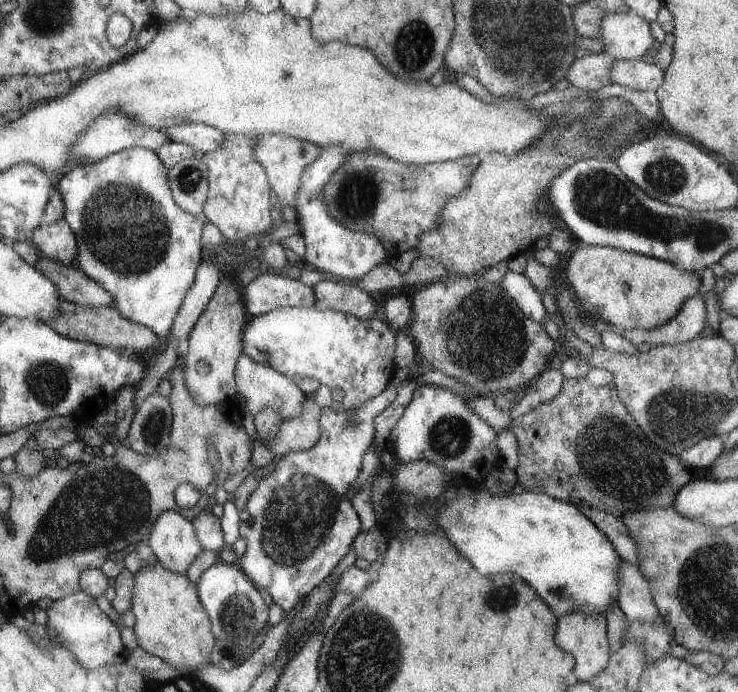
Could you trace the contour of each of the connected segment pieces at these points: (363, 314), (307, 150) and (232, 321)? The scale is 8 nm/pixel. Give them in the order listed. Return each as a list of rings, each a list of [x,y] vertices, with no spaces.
[[[329,277],[318,281],[313,288],[317,310],[336,310],[357,319],[370,319],[378,315],[378,309],[367,292],[353,284],[333,282]]]
[[[263,134],[255,137],[255,148],[253,148],[253,160],[261,164],[265,172],[266,181],[269,188],[275,192],[277,202],[283,206],[289,206],[295,212],[295,192],[301,180],[303,170],[317,160],[321,152],[319,146],[301,142],[293,137],[283,136],[281,134]]]
[[[223,275],[215,287],[213,296],[191,327],[185,340],[186,350],[180,357],[185,388],[197,406],[238,401],[234,370],[241,352],[241,332],[248,320],[243,310],[240,286],[233,275]]]

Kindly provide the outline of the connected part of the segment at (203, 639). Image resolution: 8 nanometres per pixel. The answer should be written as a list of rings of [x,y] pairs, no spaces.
[[[159,563],[144,568],[133,575],[133,590],[131,590],[131,608],[129,611],[134,616],[133,634],[139,648],[153,656],[157,656],[162,662],[175,668],[194,667],[197,669],[207,666],[209,652],[213,648],[216,639],[210,630],[209,620],[195,592],[195,583],[189,582],[185,573],[175,574],[163,568]]]

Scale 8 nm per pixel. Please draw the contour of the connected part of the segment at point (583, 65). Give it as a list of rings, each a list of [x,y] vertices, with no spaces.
[[[603,52],[584,57],[574,57],[565,72],[565,80],[587,93],[602,89],[609,82],[609,68],[615,60]]]

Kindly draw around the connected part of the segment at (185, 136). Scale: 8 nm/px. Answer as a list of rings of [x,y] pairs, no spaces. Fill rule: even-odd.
[[[182,122],[162,131],[169,141],[186,144],[199,153],[215,152],[225,138],[224,132],[201,123]]]

